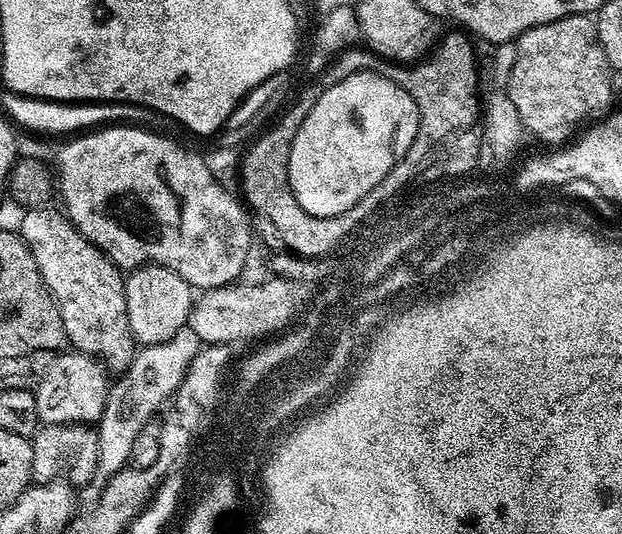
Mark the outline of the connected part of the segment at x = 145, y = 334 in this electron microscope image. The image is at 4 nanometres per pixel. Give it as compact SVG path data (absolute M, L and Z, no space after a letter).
M142 265L139 269L129 270L125 282L128 323L139 346L164 343L181 329L187 328L191 305L196 297L192 286L180 279L176 271L163 265Z

